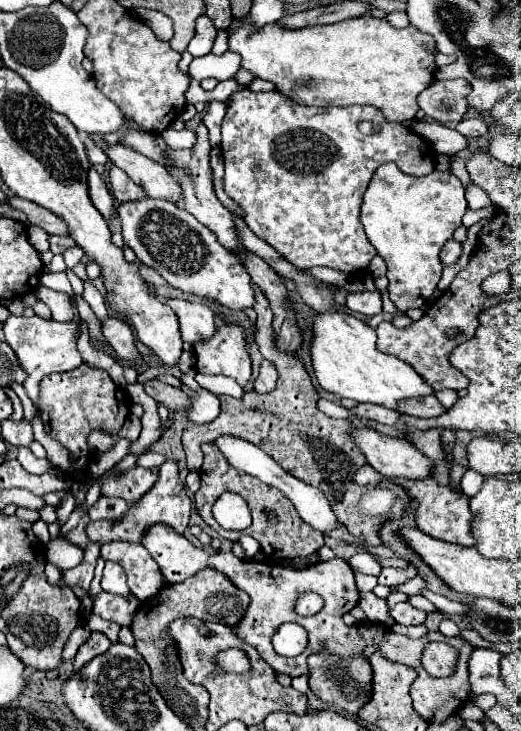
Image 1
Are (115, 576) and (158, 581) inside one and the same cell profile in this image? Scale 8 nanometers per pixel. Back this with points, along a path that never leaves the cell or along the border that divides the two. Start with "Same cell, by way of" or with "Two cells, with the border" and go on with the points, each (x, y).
Two cells, with the border (105, 561), (116, 562), (117, 564), (120, 564), (120, 567), (124, 568), (124, 571), (127, 575), (127, 586), (131, 589), (132, 595)

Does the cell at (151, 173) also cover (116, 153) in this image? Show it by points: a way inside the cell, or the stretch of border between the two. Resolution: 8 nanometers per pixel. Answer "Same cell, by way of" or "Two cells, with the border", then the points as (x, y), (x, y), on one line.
Same cell, by way of (122, 162)

